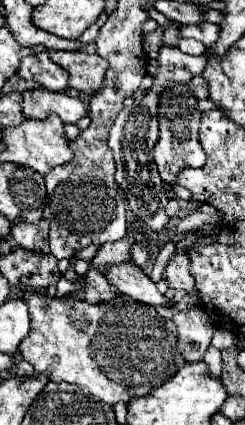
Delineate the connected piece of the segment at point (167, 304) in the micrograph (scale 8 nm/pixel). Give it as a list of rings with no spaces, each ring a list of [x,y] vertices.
[[[116,265],[116,267],[108,267],[106,269],[106,277],[110,277],[110,283],[118,287],[118,291],[122,291],[124,295],[152,305],[152,307],[164,307],[164,309],[172,309],[174,301],[170,301],[166,295],[162,295],[156,289],[156,283],[144,275],[136,265]]]

